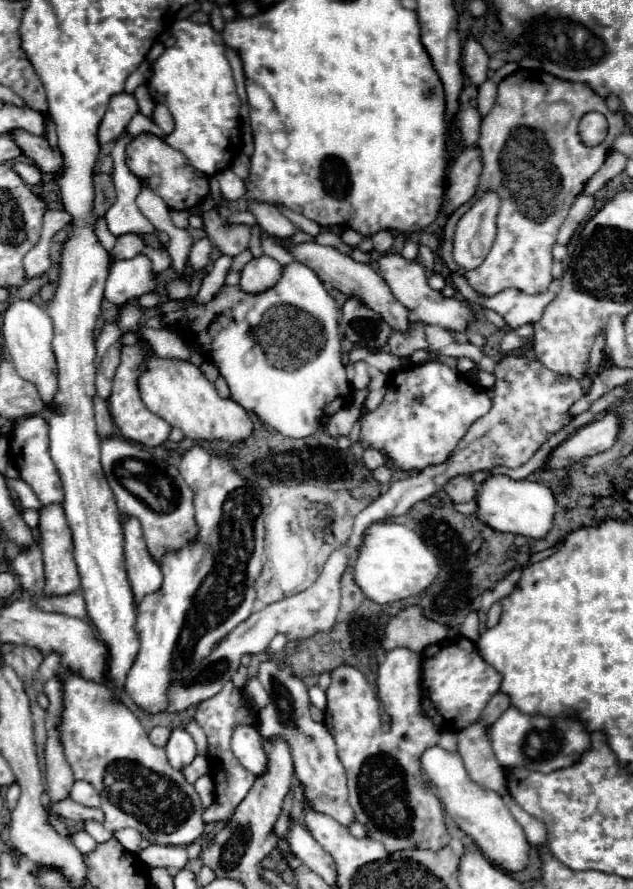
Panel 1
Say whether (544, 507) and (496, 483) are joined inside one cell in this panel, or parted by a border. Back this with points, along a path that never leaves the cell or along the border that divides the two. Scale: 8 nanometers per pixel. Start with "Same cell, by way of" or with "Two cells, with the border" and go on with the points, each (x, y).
Same cell, by way of (520, 492)

